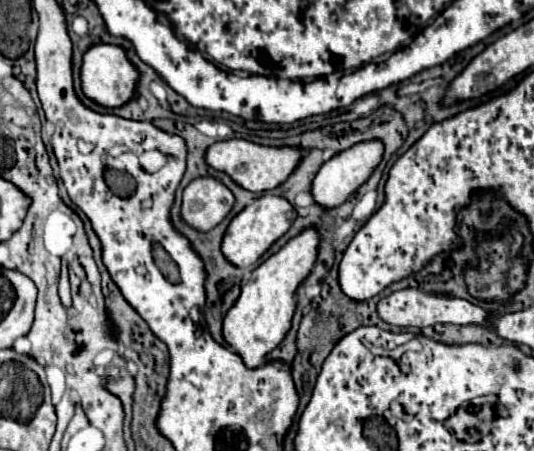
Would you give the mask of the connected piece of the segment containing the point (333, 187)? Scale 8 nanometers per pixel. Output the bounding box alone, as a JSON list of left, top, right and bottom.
[312,139,382,207]

